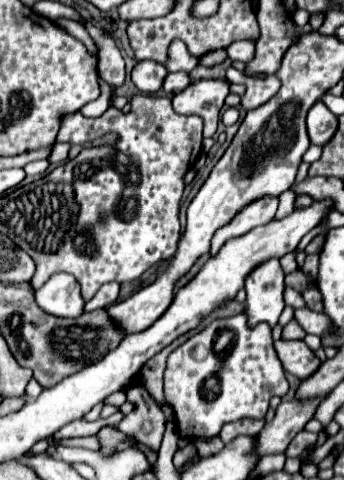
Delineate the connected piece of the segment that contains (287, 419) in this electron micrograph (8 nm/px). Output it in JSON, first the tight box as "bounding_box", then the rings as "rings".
{"bounding_box":[256,396,324,456],"rings":[[[324,396],[312,400],[282,400],[276,408],[274,420],[268,422],[258,434],[256,452],[260,456],[270,452],[284,452],[290,440],[304,430],[304,424],[314,418],[320,400],[324,400]]]}

